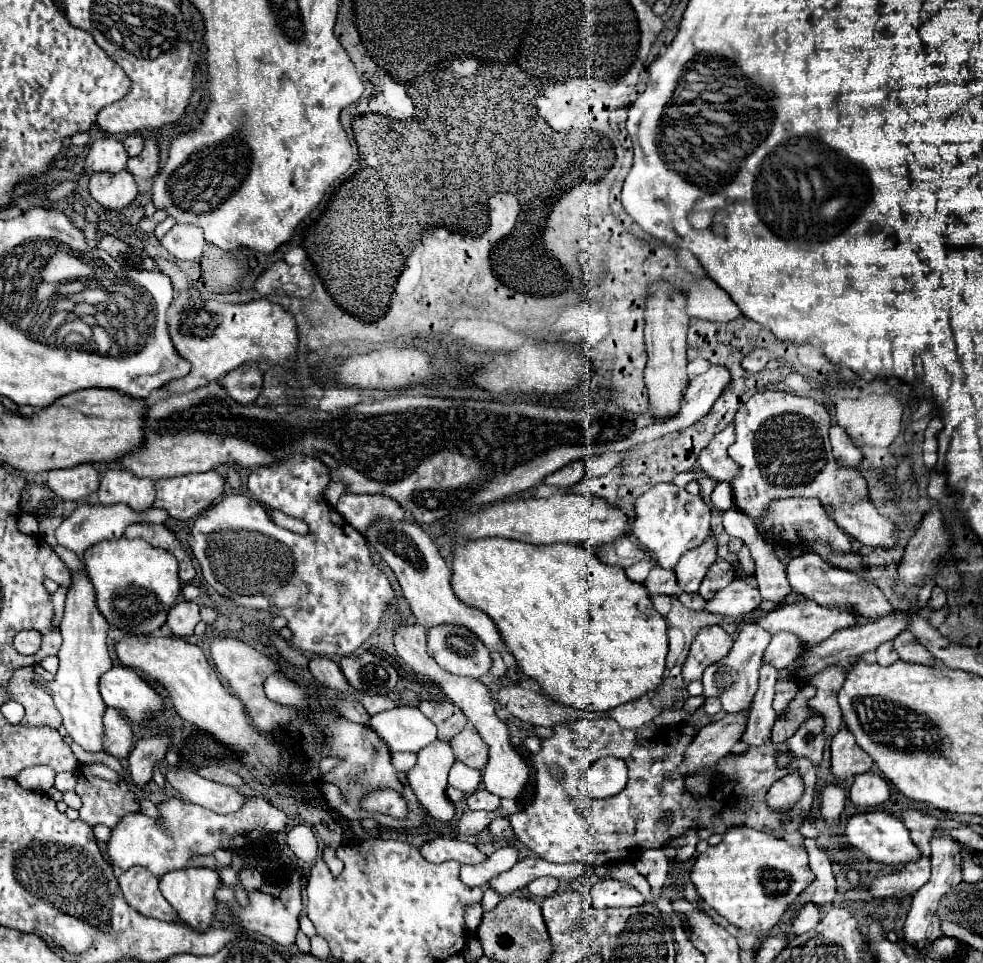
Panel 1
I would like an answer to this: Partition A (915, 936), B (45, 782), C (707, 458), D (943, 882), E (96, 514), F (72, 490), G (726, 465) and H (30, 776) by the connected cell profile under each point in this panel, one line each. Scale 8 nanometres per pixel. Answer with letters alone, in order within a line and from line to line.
A D
B H
C G
E
F

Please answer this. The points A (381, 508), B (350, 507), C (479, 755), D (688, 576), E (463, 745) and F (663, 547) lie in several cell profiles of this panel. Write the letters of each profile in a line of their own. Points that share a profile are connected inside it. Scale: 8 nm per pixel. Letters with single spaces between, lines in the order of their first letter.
A B
C E
D
F

